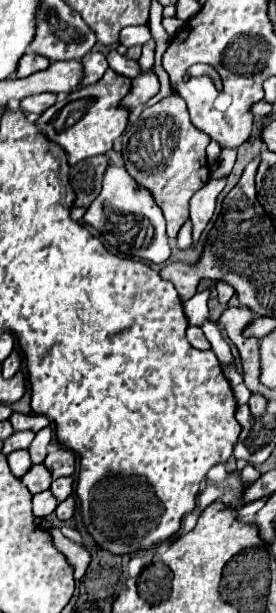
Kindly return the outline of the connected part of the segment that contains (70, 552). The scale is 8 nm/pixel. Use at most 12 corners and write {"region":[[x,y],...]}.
{"region":[[50,528],[52,544],[72,566],[74,578],[84,576],[88,550],[64,538],[60,528]]}

